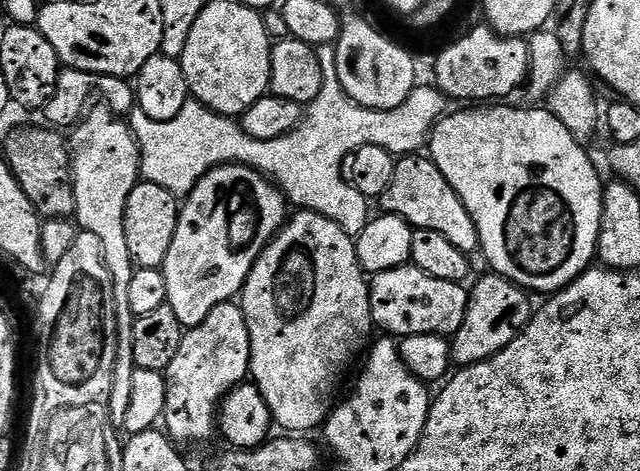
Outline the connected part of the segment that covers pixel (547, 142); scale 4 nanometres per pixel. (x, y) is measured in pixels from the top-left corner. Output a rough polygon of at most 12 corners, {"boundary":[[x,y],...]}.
{"boundary":[[548,109],[442,116],[428,155],[489,270],[557,293],[604,179]]}

